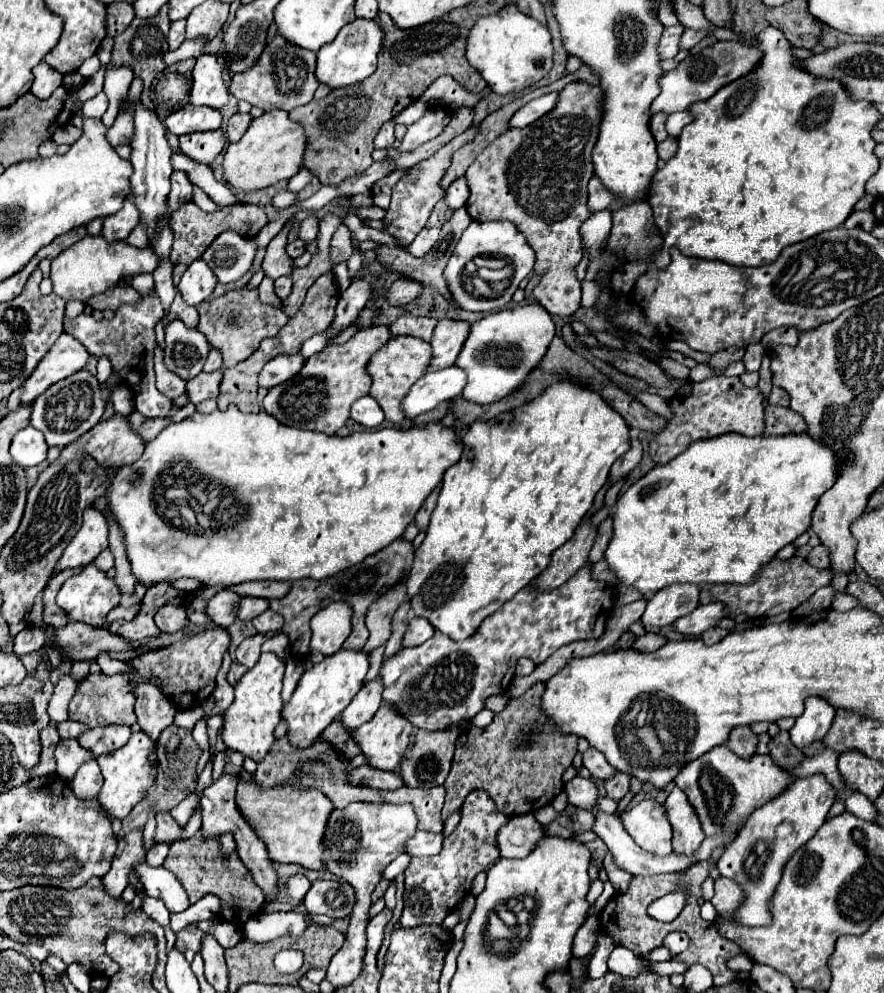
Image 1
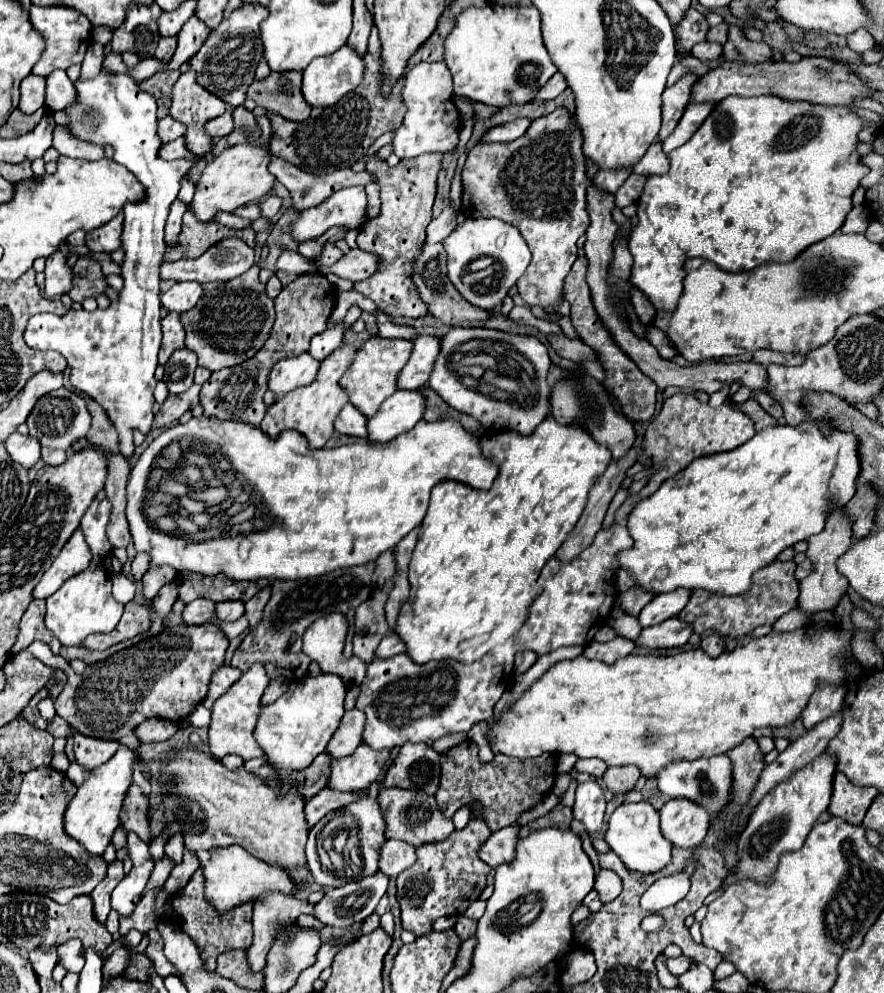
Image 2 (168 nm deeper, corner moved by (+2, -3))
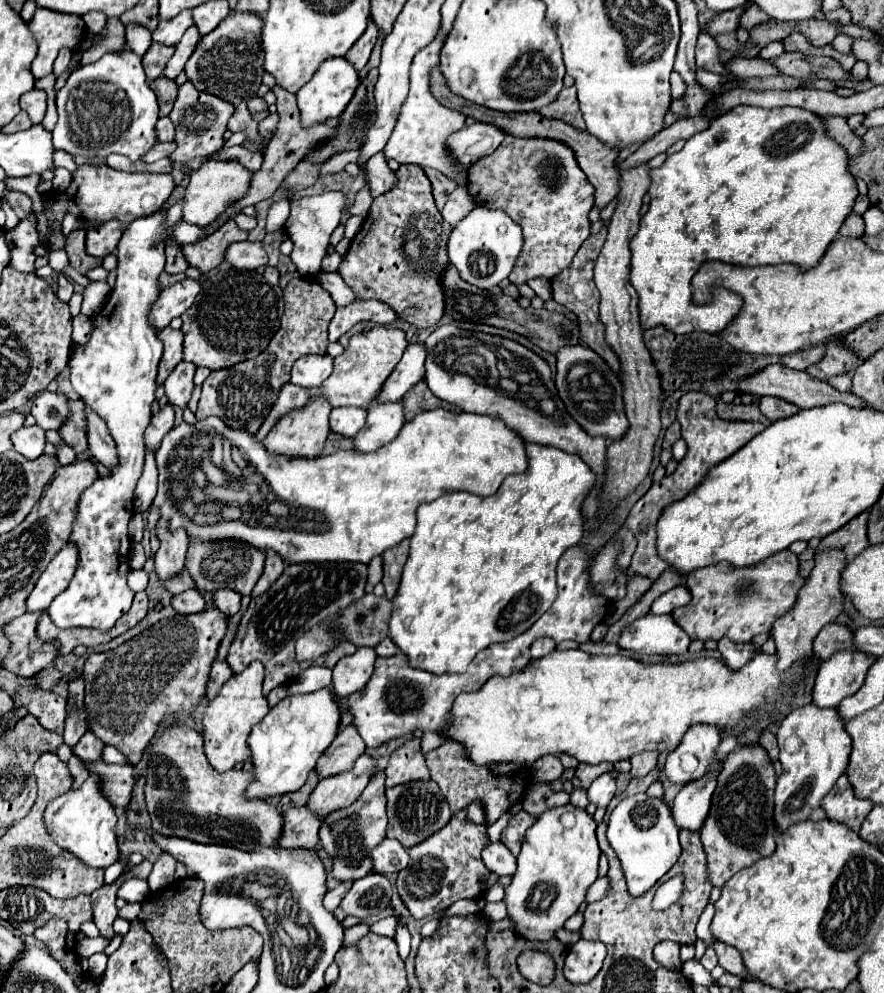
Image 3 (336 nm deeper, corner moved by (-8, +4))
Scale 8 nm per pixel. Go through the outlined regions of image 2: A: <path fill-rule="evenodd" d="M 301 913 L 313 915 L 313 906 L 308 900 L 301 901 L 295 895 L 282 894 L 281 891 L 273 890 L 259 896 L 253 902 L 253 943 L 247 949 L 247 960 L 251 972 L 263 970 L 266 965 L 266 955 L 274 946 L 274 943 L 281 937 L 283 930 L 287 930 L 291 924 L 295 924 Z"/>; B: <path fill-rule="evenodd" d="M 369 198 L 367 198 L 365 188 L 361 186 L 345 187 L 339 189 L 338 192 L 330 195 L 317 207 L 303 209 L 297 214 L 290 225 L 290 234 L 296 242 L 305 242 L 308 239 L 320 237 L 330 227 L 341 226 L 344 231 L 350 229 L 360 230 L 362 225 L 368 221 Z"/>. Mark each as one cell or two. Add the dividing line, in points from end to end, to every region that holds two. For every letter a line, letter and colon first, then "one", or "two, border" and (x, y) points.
A: one
B: one

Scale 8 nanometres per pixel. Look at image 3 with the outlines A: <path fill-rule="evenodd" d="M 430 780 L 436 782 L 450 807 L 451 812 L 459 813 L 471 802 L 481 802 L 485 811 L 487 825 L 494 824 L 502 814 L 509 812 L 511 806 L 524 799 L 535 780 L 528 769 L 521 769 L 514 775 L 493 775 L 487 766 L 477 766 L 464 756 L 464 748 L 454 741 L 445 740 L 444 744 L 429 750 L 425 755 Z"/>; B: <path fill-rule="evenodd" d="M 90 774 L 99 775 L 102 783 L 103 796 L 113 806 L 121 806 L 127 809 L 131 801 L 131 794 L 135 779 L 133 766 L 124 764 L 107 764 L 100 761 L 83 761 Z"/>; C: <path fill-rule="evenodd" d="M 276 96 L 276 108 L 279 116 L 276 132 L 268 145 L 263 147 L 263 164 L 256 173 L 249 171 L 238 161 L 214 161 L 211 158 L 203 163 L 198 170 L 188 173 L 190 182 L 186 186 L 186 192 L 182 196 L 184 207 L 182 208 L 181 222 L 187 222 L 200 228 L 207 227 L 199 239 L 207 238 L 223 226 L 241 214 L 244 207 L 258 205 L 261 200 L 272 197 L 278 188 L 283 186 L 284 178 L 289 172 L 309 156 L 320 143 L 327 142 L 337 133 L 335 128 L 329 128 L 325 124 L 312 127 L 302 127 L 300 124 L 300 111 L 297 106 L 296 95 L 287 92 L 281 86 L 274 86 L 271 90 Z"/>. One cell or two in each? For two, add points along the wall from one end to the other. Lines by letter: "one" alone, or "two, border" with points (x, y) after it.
A: one
B: one
C: two, border (253, 173), (246, 192), (206, 226)

